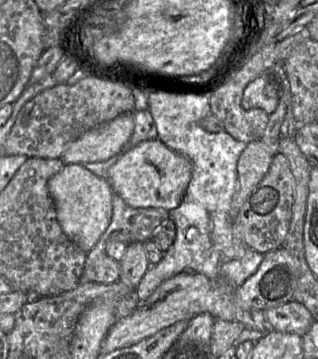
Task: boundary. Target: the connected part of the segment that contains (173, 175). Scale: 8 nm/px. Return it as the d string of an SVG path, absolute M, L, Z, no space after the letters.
M156 138L142 141L126 152L109 169L107 180L113 193L120 195L125 203L133 208L163 208L170 211L180 205L191 176L191 160L187 156L170 149L159 138Z

